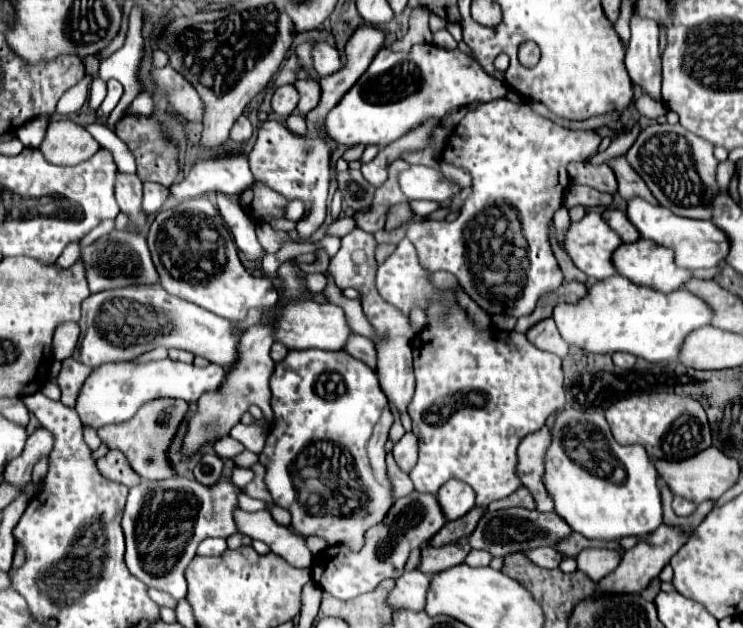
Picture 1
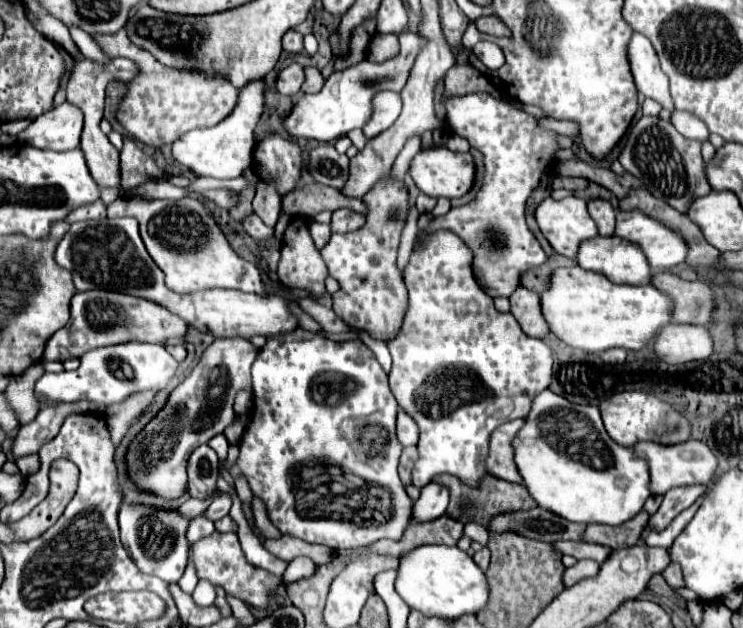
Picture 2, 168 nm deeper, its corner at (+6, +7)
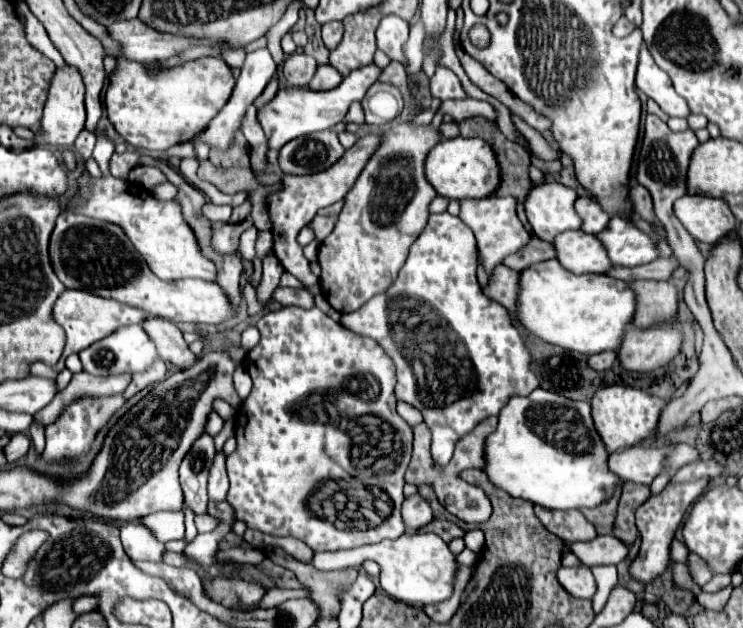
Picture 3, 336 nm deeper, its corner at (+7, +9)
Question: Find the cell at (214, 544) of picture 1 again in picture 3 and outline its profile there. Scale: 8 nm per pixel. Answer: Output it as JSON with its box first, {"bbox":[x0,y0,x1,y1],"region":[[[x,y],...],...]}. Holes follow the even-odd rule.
{"bbox":[180,432,214,514],"region":[[[206,432],[198,436],[188,454],[180,464],[180,484],[184,490],[184,502],[194,510],[194,514],[204,514],[208,504],[206,482],[208,470],[214,460],[214,438]]]}

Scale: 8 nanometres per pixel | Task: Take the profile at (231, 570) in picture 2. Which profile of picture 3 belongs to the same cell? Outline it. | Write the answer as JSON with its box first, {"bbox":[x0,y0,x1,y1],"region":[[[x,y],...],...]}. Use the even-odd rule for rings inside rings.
{"bbox":[196,514,218,532],"region":[[[210,514],[196,516],[196,528],[198,528],[198,532],[212,532],[216,526],[218,526],[218,520],[212,518]]]}

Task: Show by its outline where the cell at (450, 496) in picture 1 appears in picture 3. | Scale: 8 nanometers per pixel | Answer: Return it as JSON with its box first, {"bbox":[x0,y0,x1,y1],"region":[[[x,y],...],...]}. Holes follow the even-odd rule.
{"bbox":[402,496,432,532],"region":[[[410,496],[404,500],[402,504],[402,520],[404,520],[404,526],[406,530],[410,532],[416,532],[420,530],[424,524],[432,522],[432,510],[430,510],[430,504],[420,496]]]}

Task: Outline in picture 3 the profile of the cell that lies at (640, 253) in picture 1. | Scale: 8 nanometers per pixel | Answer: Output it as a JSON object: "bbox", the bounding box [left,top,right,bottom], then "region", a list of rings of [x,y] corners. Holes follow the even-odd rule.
{"bbox":[552,230,612,274],"region":[[[580,230],[562,232],[560,236],[556,236],[552,246],[556,248],[556,260],[568,272],[604,274],[612,268],[606,248],[592,234]]]}

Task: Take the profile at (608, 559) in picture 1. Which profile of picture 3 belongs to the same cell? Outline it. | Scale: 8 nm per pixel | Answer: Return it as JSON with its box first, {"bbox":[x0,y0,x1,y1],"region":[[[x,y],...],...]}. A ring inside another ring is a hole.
{"bbox":[558,566,596,600],"region":[[[580,566],[580,568],[560,568],[558,570],[558,580],[560,584],[574,596],[574,598],[586,598],[592,600],[596,594],[596,582],[590,572],[590,568]]]}

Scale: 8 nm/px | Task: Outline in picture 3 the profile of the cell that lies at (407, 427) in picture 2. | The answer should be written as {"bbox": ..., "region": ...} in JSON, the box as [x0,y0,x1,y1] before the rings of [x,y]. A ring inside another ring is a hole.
{"bbox":[398,402,422,426],"region":[[[398,402],[398,414],[400,414],[410,426],[416,426],[416,424],[422,422],[422,414],[420,414],[416,408],[412,408],[410,404]]]}

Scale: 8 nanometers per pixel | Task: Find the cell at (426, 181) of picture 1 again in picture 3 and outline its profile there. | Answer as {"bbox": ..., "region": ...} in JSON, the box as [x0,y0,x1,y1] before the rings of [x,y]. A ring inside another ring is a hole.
{"bbox":[426,138,500,200],"region":[[[462,138],[438,142],[426,158],[426,176],[436,192],[450,200],[482,200],[492,196],[500,186],[500,164],[490,144],[482,138]]]}

